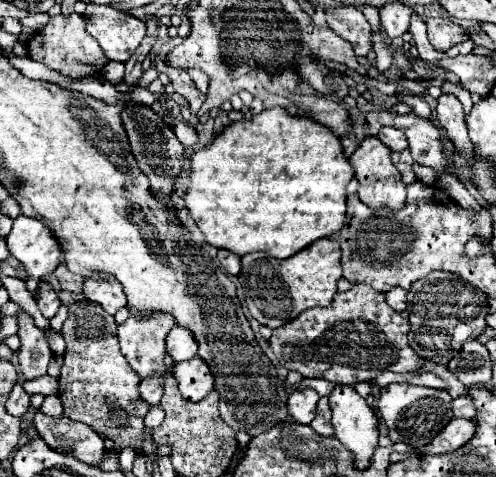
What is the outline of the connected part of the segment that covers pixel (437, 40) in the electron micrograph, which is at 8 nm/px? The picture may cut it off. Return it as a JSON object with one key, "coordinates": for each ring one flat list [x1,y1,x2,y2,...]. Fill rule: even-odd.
{"coordinates":[[428,18,426,26,428,26,430,44,442,52,470,38,470,32,464,26,452,22,450,18]]}

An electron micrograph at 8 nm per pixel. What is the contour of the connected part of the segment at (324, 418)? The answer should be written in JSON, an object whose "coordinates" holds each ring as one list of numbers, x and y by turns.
{"coordinates":[[322,396,318,400,318,408,316,408,316,416,314,420,310,422,310,426,314,428,314,432,318,432,320,436,332,436,334,430,332,430,332,424,330,424,330,408,328,408,328,398]]}

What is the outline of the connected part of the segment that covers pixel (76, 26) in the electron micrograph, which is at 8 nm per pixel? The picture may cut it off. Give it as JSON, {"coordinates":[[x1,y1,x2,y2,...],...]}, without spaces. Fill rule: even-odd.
{"coordinates":[[60,14,50,18,50,22,28,40,28,54,34,60,44,60,48,68,70,78,82,78,88,74,98,76,102,74,102,68,108,62,100,44,86,32,86,24,80,14,70,14,70,16]]}

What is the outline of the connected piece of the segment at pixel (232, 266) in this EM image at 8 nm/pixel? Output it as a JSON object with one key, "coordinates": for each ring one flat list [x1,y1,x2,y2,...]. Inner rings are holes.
{"coordinates":[[218,250,218,260,226,268,228,274,238,274,240,272,240,256,236,256,232,252,226,252,226,250]]}

